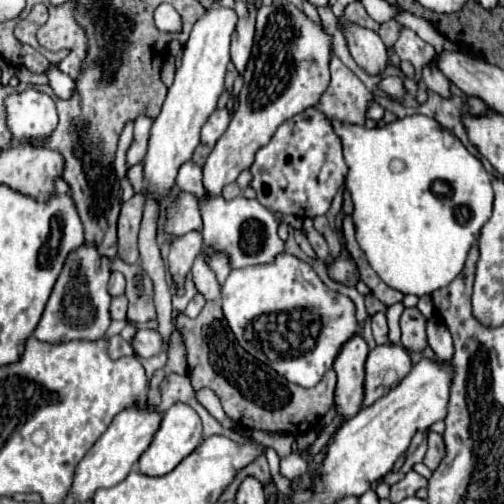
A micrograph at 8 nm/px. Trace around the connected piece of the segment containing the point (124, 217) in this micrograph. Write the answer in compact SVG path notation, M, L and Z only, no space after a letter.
M143 192L133 194L133 198L123 202L123 208L121 208L117 256L129 264L135 264L139 258L137 234L139 234L139 226L141 226L141 218L143 218L143 208L145 208Z

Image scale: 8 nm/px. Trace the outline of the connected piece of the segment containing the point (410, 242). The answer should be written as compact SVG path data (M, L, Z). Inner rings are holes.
M423 114L397 118L373 130L333 118L329 118L329 122L343 142L349 168L345 186L353 198L355 234L371 268L387 286L403 294L425 296L447 286L463 270L467 252L479 240L481 228L493 210L491 174L483 168L481 160L475 158L453 132ZM441 186L449 186L449 192L443 192Z

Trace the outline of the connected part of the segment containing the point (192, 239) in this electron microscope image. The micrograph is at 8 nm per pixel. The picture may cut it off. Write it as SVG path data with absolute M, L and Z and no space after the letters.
M189 232L177 240L173 240L171 250L169 250L169 272L173 276L173 282L177 286L177 294L185 294L185 278L191 272L195 256L203 248L203 238L199 232Z

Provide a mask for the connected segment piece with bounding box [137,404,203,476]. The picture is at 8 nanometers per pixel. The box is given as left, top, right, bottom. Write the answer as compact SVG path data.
M173 404L165 414L163 414L163 422L161 428L157 430L151 446L141 454L139 458L139 472L147 474L147 476L163 476L167 472L171 472L185 456L189 456L199 444L201 444L201 418L199 414L189 408L187 404Z

